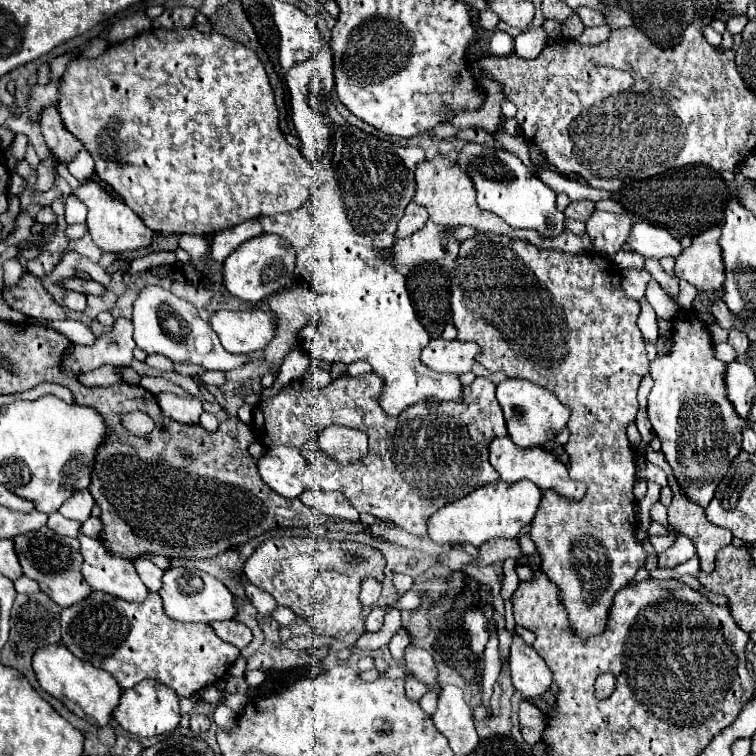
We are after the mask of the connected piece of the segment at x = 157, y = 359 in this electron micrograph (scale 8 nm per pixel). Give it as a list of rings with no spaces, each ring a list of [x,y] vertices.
[[[161,354],[150,355],[146,358],[145,362],[151,367],[160,369],[165,372],[175,373],[172,361],[165,356],[162,356]]]

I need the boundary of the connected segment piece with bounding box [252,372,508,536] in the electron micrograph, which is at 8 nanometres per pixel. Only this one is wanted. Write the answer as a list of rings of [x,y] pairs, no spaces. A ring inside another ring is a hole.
[[[374,372],[362,374],[358,378],[342,376],[332,380],[326,388],[320,390],[312,390],[306,386],[306,382],[296,380],[284,386],[278,396],[262,402],[258,408],[254,406],[252,428],[256,440],[266,448],[276,448],[276,446],[300,448],[310,460],[310,466],[314,466],[316,472],[320,474],[318,486],[322,492],[342,492],[360,514],[368,512],[378,520],[392,520],[400,528],[416,536],[424,536],[428,530],[428,518],[438,508],[500,478],[498,472],[488,462],[488,444],[492,438],[506,436],[508,432],[506,432],[502,408],[494,396],[494,388],[496,386],[488,378],[476,378],[474,384],[464,388],[462,402],[440,402],[440,404],[418,402],[408,406],[408,410],[404,410],[398,418],[390,418],[378,404],[378,392],[384,390],[384,380],[374,376]],[[330,424],[362,430],[370,442],[366,460],[348,466],[340,466],[328,460],[324,452],[316,448],[316,432],[320,432],[320,426],[330,426]]]

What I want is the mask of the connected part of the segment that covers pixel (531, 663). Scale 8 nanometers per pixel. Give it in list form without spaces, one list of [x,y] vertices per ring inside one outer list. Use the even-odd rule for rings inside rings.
[[[514,636],[508,664],[512,684],[524,698],[538,698],[550,690],[552,672],[548,670],[544,658],[518,636]]]

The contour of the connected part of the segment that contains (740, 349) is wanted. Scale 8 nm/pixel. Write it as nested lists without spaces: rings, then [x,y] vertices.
[[[730,328],[728,330],[730,336],[728,336],[728,344],[738,352],[738,358],[744,358],[746,352],[748,352],[748,346],[750,346],[750,340],[744,332],[740,332],[738,328]]]

